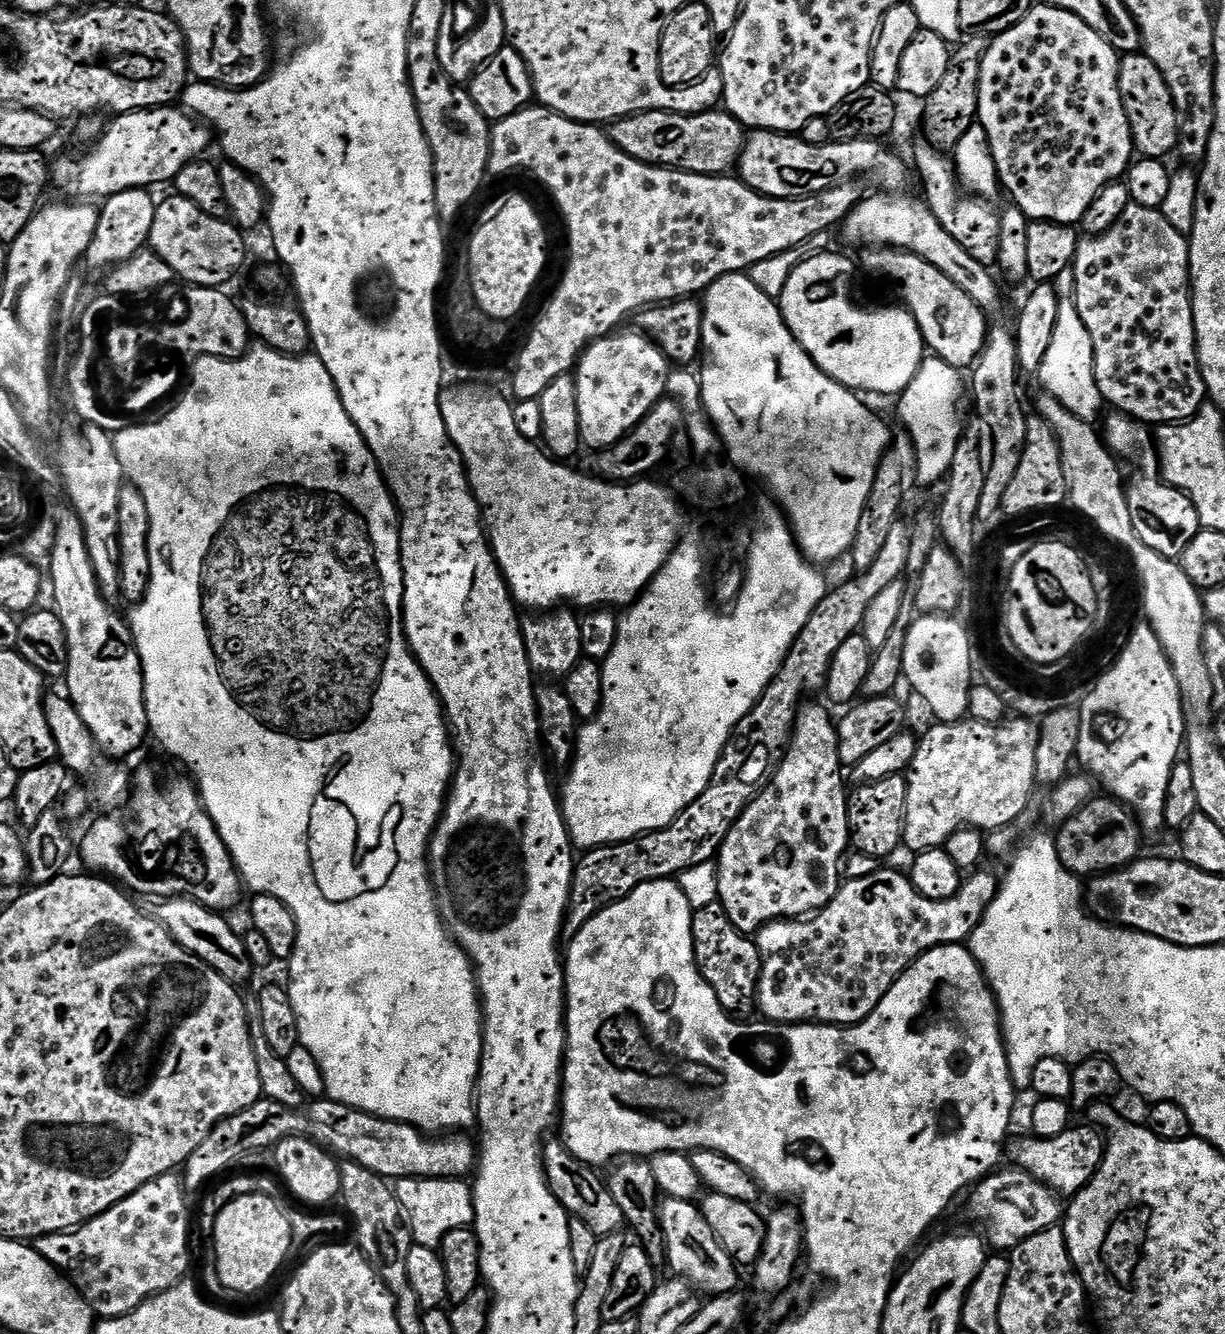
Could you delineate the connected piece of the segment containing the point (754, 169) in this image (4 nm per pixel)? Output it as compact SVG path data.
M756 130L751 133L745 139L744 148L739 153L738 159L738 176L739 179L743 180L744 183L749 184L751 188L756 192L761 192L763 196L773 196L774 198L786 198L787 200L797 200L799 196L813 196L814 194L818 194L819 192L824 192L828 188L833 188L834 186L838 186L839 184L846 184L852 181L855 181L856 176L860 176L863 172L868 172L868 176L873 180L876 184L881 184L883 191L888 194L900 194L905 191L904 188L908 184L908 172L910 176L910 168L907 163L903 164L902 161L899 160L898 157L895 156L894 153L891 152L888 148L883 148L885 145L881 143L879 140L838 140L835 142L829 142L827 144L808 144L806 141L800 139L799 135L796 134L785 134L782 132L766 132L763 130Z

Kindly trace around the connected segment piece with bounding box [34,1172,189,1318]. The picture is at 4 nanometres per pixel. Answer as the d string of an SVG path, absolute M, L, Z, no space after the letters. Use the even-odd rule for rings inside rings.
M167 1172L79 1228L38 1237L34 1247L53 1268L70 1277L97 1317L125 1316L189 1275L184 1195L183 1179L176 1172Z

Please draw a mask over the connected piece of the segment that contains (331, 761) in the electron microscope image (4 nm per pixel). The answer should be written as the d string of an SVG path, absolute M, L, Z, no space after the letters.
M259 346L259 347L260 347L260 348L256 348L256 347L253 347L253 348L252 348L252 349L251 349L251 351L249 351L249 352L248 352L248 353L247 353L247 354L245 354L245 355L243 355L243 356L241 356L241 357L240 357L240 359L238 359L238 360L224 360L224 359L223 359L223 358L222 358L222 357L220 357L220 356L201 356L201 357L200 357L200 359L199 359L199 360L197 360L197 361L196 361L196 363L195 363L195 364L193 364L193 365L191 365L191 368L190 368L190 383L189 383L189 385L188 385L188 389L186 389L186 390L185 390L185 392L184 392L184 395L183 395L183 396L181 396L181 398L180 398L180 401L179 401L179 402L177 402L177 403L176 403L176 406L175 406L175 408L173 408L173 409L171 409L171 410L169 410L169 411L167 411L167 412L165 412L165 413L163 413L163 415L161 415L161 416L160 416L160 417L159 417L159 420L158 420L158 422L153 422L153 423L151 423L151 424L134 424L134 425L132 425L132 427L131 427L131 428L123 428L123 430L122 430L122 431L120 431L120 432L117 432L117 433L115 433L115 436L114 436L114 439L115 439L115 441L116 441L116 453L117 453L117 454L118 454L118 458L119 458L119 459L120 459L120 461L121 461L121 462L122 462L122 470L123 470L123 471L124 471L124 474L125 474L125 477L127 477L127 479L128 479L128 480L129 480L129 481L130 481L130 484L131 484L131 487L132 487L132 484L133 484L133 486L134 486L134 487L136 487L136 488L137 488L137 490L138 490L138 491L140 491L140 496L141 496L141 498L142 498L142 499L144 499L144 501L142 501L142 507L143 507L143 509L144 509L144 511L145 511L145 513L146 513L146 514L147 514L147 515L148 515L148 517L149 517L149 518L150 518L150 534L149 534L149 535L148 535L148 553L149 553L149 554L150 554L150 582L149 582L149 583L148 583L148 589L147 589L147 590L146 590L146 594L145 594L145 595L144 595L144 597L143 597L143 598L142 598L142 599L140 599L140 600L139 600L139 602L138 602L138 603L137 603L137 604L136 604L136 605L135 605L135 607L133 607L133 608L136 608L136 609L134 609L134 610L133 610L133 612L132 612L132 616L131 616L131 615L130 615L130 627L131 627L131 629L132 629L132 637L133 637L133 638L134 638L134 642L135 642L135 643L136 643L136 649L137 649L137 650L138 650L138 654L139 654L139 655L140 655L140 661L141 661L141 662L142 662L142 670L143 670L143 671L144 671L144 701L145 701L145 702L146 702L146 714L147 714L147 715L148 715L148 726L149 726L149 729L150 729L150 732L151 732L151 735L152 735L152 736L153 736L153 737L154 737L154 736L155 736L155 735L156 735L156 736L157 736L157 738L158 738L158 739L160 739L160 744L161 744L161 746L162 746L162 747L164 747L164 748L165 748L165 750L166 750L166 751L168 751L168 752L169 752L169 754L170 754L170 755L172 755L172 756L173 756L173 758L174 758L174 759L176 759L176 760L181 760L181 762L182 762L182 763L184 763L184 764L185 764L185 766L186 766L186 767L188 767L188 768L189 768L189 770L190 770L190 771L192 771L192 773L190 773L190 776L191 776L191 779L192 779L192 780L193 780L193 781L194 781L194 783L195 783L195 785L196 785L196 787L197 787L197 789L198 789L198 791L199 791L199 794L200 794L200 801L202 801L202 802L203 802L203 804L204 804L204 808L205 808L205 809L206 809L206 811L208 811L208 813L209 813L209 814L210 814L210 818L211 818L211 819L212 819L212 821L213 821L213 822L214 822L214 826L215 826L215 827L216 827L216 829L217 829L217 830L218 830L218 834L219 834L219 835L220 835L220 837L221 837L221 838L222 838L222 842L226 842L226 846L227 846L227 847L228 847L228 849L229 849L229 850L230 850L230 854L231 854L231 855L232 855L232 861L234 861L234 862L235 862L235 864L236 864L236 868L237 868L237 870L238 870L238 871L239 871L239 872L240 872L240 879L241 879L241 881L242 881L242 884L243 884L243 887L244 887L244 888L245 888L245 889L247 889L247 891L248 891L248 888L249 888L249 890L250 890L250 891L249 891L249 893L252 893L252 894L255 894L255 895L258 895L258 896L273 896L273 897L274 897L274 898L278 898L278 899L279 899L279 900L280 900L280 901L282 901L282 903L284 903L284 904L285 904L285 906L287 906L287 908L289 908L289 910L291 910L291 911L292 911L292 913L293 913L293 914L294 914L294 918L295 918L295 919L296 919L296 925L297 925L297 926L298 926L298 938L297 938L297 939L296 939L296 949L295 949L295 950L294 950L294 954L293 954L293 955L292 955L292 958L291 958L291 960L289 960L289 961L287 961L287 964L286 964L286 968L288 968L288 976L289 976L289 978L290 978L290 979L292 979L292 981L290 981L290 982L288 982L288 981L287 981L287 984L286 984L286 987L287 987L287 990L288 990L288 993L289 993L289 994L290 994L290 1006L294 1006L294 1014L298 1014L298 1034L299 1034L299 1035L300 1035L300 1047L302 1047L302 1048L305 1048L305 1049L306 1049L306 1050L310 1050L310 1054L314 1054L314 1058L315 1058L315 1059L316 1059L316 1061L317 1061L317 1062L318 1062L318 1066L319 1066L319 1067L320 1067L320 1069L321 1069L321 1070L322 1070L322 1074L323 1074L323 1075L324 1075L324 1090L325 1090L325 1093L326 1093L326 1096L327 1096L327 1099L330 1099L330 1100L337 1100L337 1101L338 1101L338 1102L342 1102L342 1103L343 1103L343 1104L345 1104L345 1105L346 1105L346 1106L350 1106L350 1107L351 1107L351 1108L356 1108L356 1109L358 1109L358 1111L359 1111L359 1112L368 1112L368 1113L370 1113L370 1115L372 1115L372 1116L377 1116L377 1117L378 1117L378 1118L382 1118L382 1119L383 1119L383 1120L393 1120L393 1121L394 1121L394 1122L402 1122L402 1123L403 1123L403 1124L409 1124L409 1125L410 1125L410 1126L414 1126L414 1127L415 1127L415 1128L419 1128L419 1129L420 1129L420 1131L421 1131L421 1132L423 1132L423 1133L425 1133L425 1134L452 1134L452 1133L455 1133L455 1132L456 1132L456 1131L457 1131L457 1130L468 1130L468 1127L470 1127L470 1126L471 1126L471 1127L473 1127L473 1125L475 1125L475 1124L476 1124L476 1109L475 1109L475 1107L476 1107L476 1081L477 1081L477 1080L479 1080L479 1079L480 1079L480 1059L481 1059L481 1058L482 1058L482 1042L483 1042L483 1041L484 1041L484 1013L483 1013L483 1011L482 1011L482 1001L481 1001L481 998L480 998L480 989L479 989L479 988L477 988L477 986L476 986L476 969L475 969L475 968L473 968L473 967L472 967L472 961L471 961L471 960L469 960L469 958L468 958L468 956L467 956L467 954L466 954L466 953L464 953L464 950L463 950L463 948L461 948L461 947L460 947L460 945L459 945L459 944L457 944L457 943L456 943L456 941L455 941L455 940L453 940L453 938L452 938L452 935L450 935L450 934L449 934L449 933L448 933L448 930L447 930L447 928L445 928L445 926L444 926L444 922L443 922L443 920L441 920L441 918L440 918L440 905L439 905L439 904L437 904L437 902L436 902L436 891L435 891L435 890L433 890L433 888L432 888L432 877L431 877L431 875L430 875L430 873L429 873L429 870L428 870L428 843L430 843L430 842L431 842L431 841L432 841L432 829L433 829L433 828L435 828L435 827L436 827L436 823L437 823L437 822L439 822L439 820L440 820L440 817L441 817L441 816L443 816L443 814L444 814L444 806L445 806L445 803L446 803L446 797L447 797L447 795L448 795L448 793L449 793L449 791L450 791L450 785L451 785L451 783L452 783L452 781L453 781L453 779L454 779L454 740L453 740L453 737L452 737L452 736L451 736L451 735L450 735L450 729L449 729L449 727L448 727L448 722L447 722L447 719L446 719L446 717L445 717L445 714L444 714L444 707L443 707L443 706L442 706L442 705L441 705L441 704L440 704L440 697L439 697L439 696L437 696L437 695L436 695L436 690L435 690L435 688L433 688L433 686L432 686L432 683L431 683L431 682L430 682L430 678L429 678L429 677L428 677L428 676L427 676L427 675L426 675L426 673L425 673L425 672L424 672L424 671L423 671L423 670L422 670L422 666L421 666L421 665L420 665L420 664L419 664L419 663L418 663L418 662L417 662L417 661L416 661L416 656L415 656L415 654L413 654L413 652L412 652L412 650L411 650L411 648L409 648L409 647L408 647L408 640L407 640L407 639L406 639L406 638L405 638L405 637L404 637L404 571L403 571L403 570L402 570L402 566L401 566L401 565L400 565L400 513L399 513L399 511L398 511L398 509L397 509L397 506L396 506L396 502L395 502L395 499L394 499L394 497L393 497L393 495L392 495L392 490L391 490L391 488L389 488L389 486L388 486L388 481L387 481L387 480L385 480L385 478L384 478L384 474L383 474L383 472L381 472L381 470L380 470L380 464L379 464L379 462L377 462L377 460L376 460L376 459L375 459L375 458L374 458L374 454L373 454L373 453L372 453L372 451L371 451L371 450L370 450L370 446L369 446L369 445L368 445L368 444L367 444L367 442L366 442L366 441L364 441L364 436L363 436L363 434L362 434L362 433L361 433L361 432L360 432L360 431L359 431L359 430L358 430L358 426L357 426L357 425L356 425L356 424L355 424L355 423L354 423L354 421L352 421L352 419L351 419L351 418L350 418L350 414L346 414L346 406L342 406L342 398L341 398L341 397L340 397L340 395L339 395L339 394L338 394L338 390L337 390L337 389L336 389L336 387L335 387L335 386L334 386L334 378L330 378L330 370L326 370L326 366L325 366L325 365L324 365L324 363L322 363L322 362L321 362L321 361L320 361L320 357L319 357L319 356L317 356L317 355L315 355L315 354L297 354L297 355L295 355L295 356L287 356L287 355L286 355L286 354L282 354L282 353L281 353L281 352L275 352L275 350L273 350L273 348L270 348L270 347L267 347L267 346Z

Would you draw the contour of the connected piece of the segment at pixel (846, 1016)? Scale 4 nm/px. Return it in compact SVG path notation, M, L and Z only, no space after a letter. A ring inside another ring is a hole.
M888 866L881 867L880 871L874 874L866 874L866 878L854 878L853 880L845 879L841 883L838 894L834 894L834 898L820 909L819 912L807 918L789 918L786 920L774 920L771 924L760 929L755 933L754 939L758 950L760 951L760 981L758 982L758 990L756 991L756 1007L759 1015L765 1021L778 1024L839 1024L847 1026L849 1024L857 1024L872 1013L878 1006L878 1002L882 1002L882 998L886 994L886 990L890 990L890 986L894 986L897 978L903 974L909 966L918 959L924 952L929 952L931 948L937 948L943 944L964 944L968 937L971 936L974 929L978 926L978 922L984 917L984 911L988 908L993 897L996 896L998 887L998 876L992 872L980 872L976 870L971 873L972 876L963 881L961 886L953 896L945 900L935 900L934 898L926 898L922 893L912 885L911 879L907 875L904 876L900 872Z

